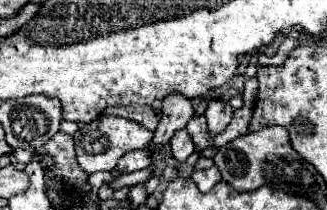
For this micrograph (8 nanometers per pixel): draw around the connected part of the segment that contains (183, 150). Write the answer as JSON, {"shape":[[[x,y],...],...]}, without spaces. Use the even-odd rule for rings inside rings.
{"shape":[[[178,130],[172,136],[170,148],[172,148],[172,156],[176,160],[180,160],[180,162],[184,162],[196,150],[196,146],[194,146],[194,142],[192,142],[192,138],[190,138],[190,134],[186,130]]]}

